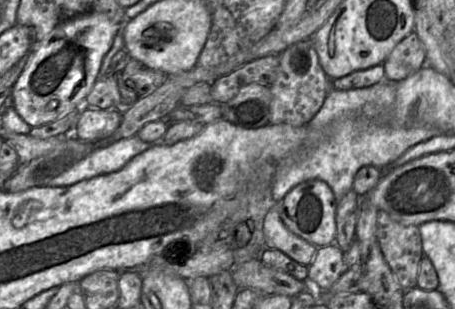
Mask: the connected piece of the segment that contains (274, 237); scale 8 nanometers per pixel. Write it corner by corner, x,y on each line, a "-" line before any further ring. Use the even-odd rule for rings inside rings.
276,202
264,219
264,243
268,249
276,249
294,261
309,266
318,250
314,244
290,231
281,219
280,202

